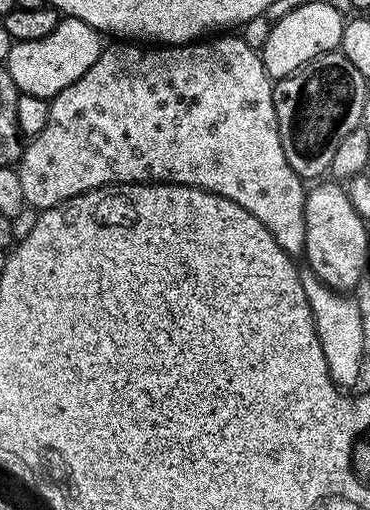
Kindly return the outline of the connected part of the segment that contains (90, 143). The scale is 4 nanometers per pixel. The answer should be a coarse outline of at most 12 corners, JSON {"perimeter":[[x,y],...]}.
{"perimeter":[[108,42],[50,100],[24,204],[199,187],[287,255],[307,191],[262,54]]}

